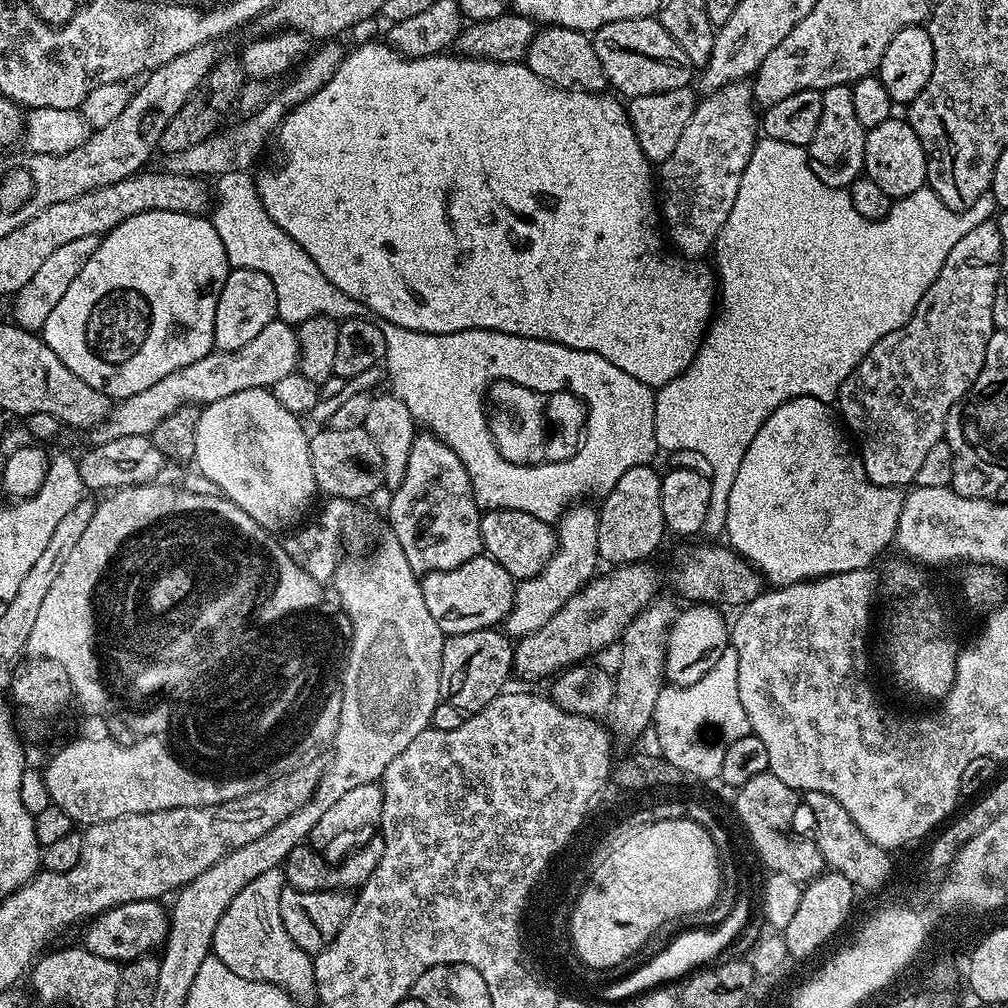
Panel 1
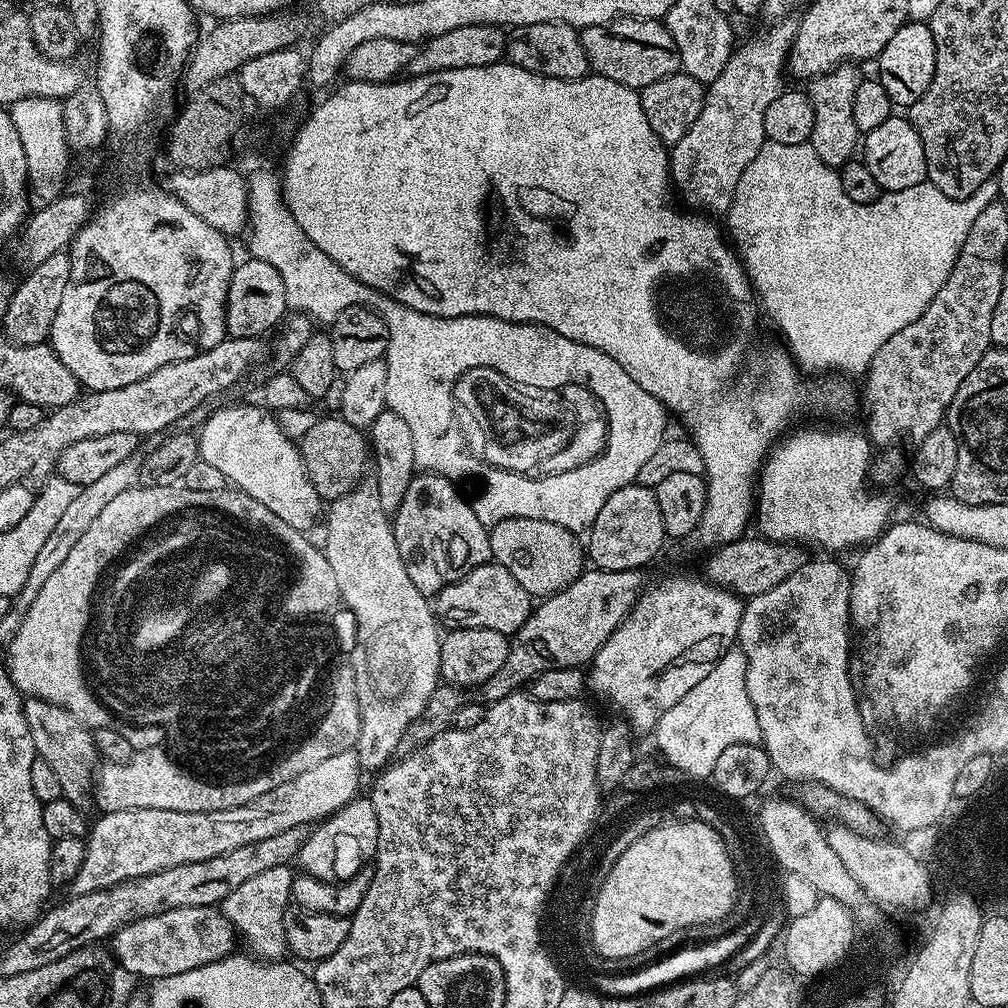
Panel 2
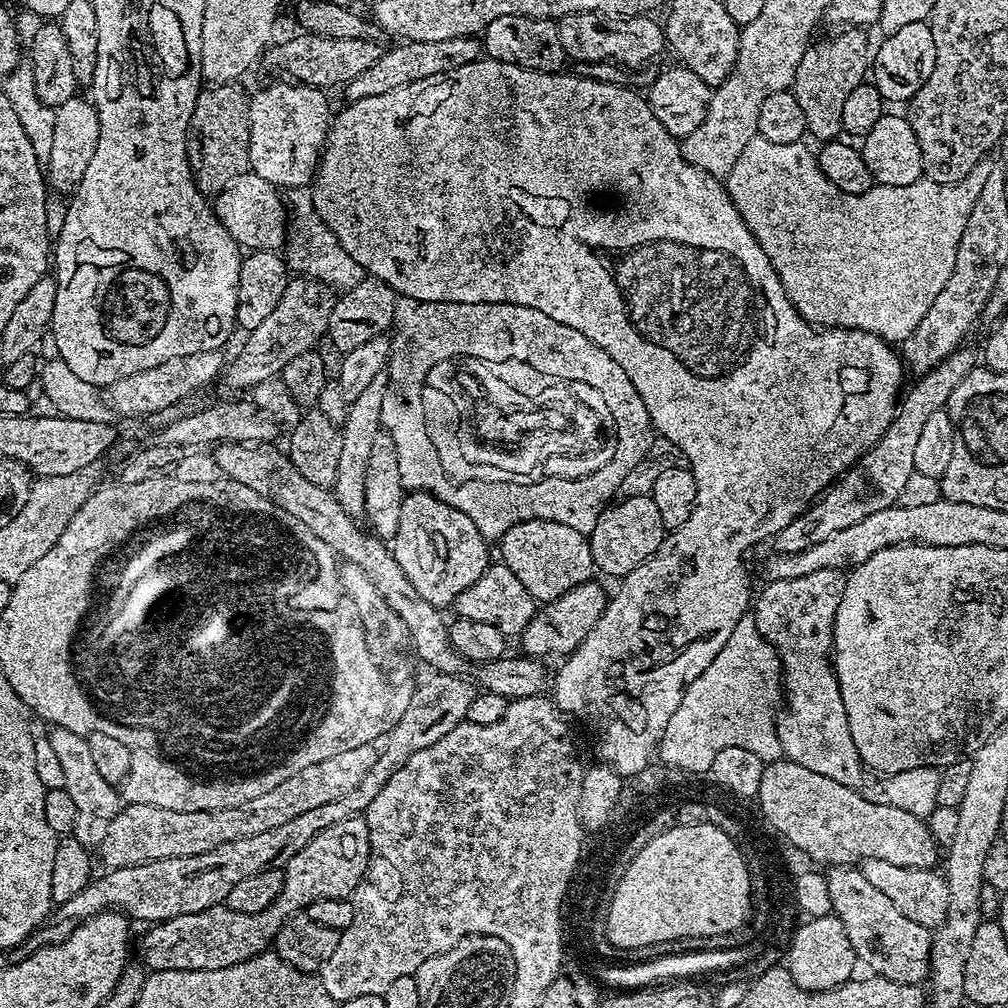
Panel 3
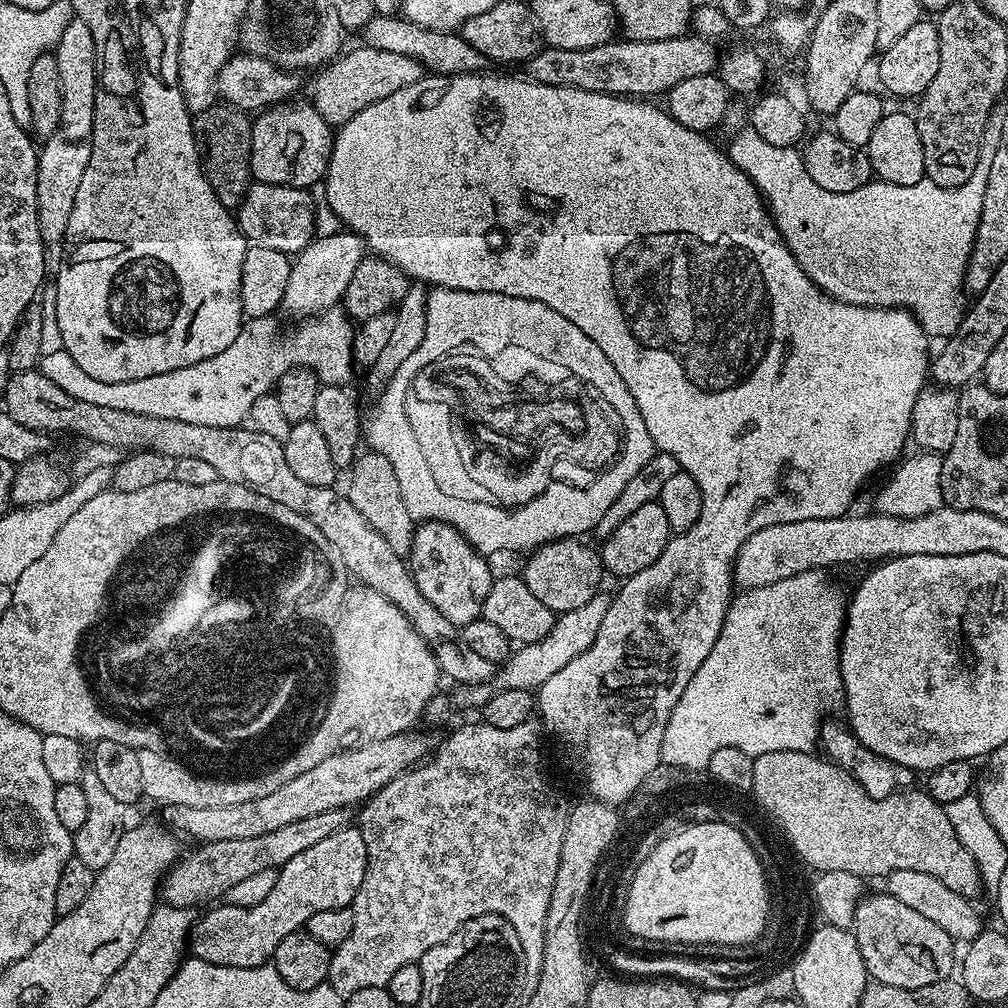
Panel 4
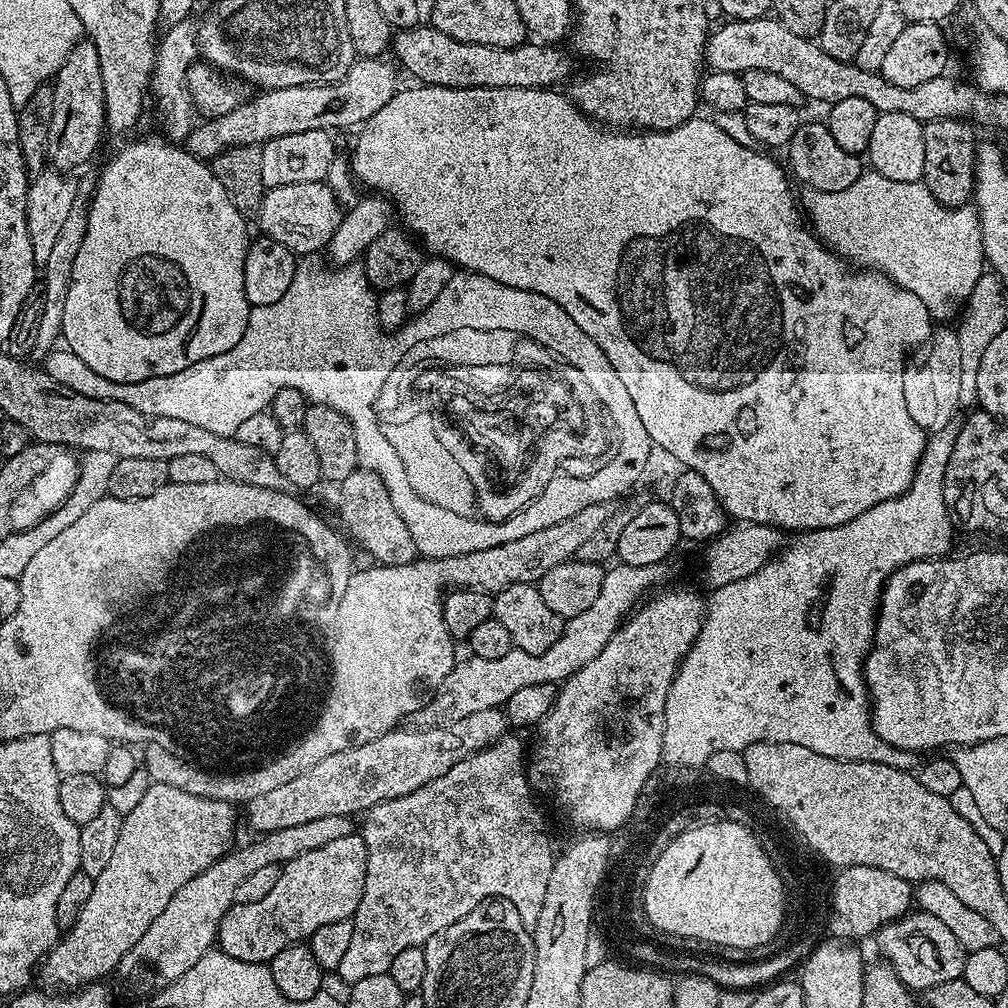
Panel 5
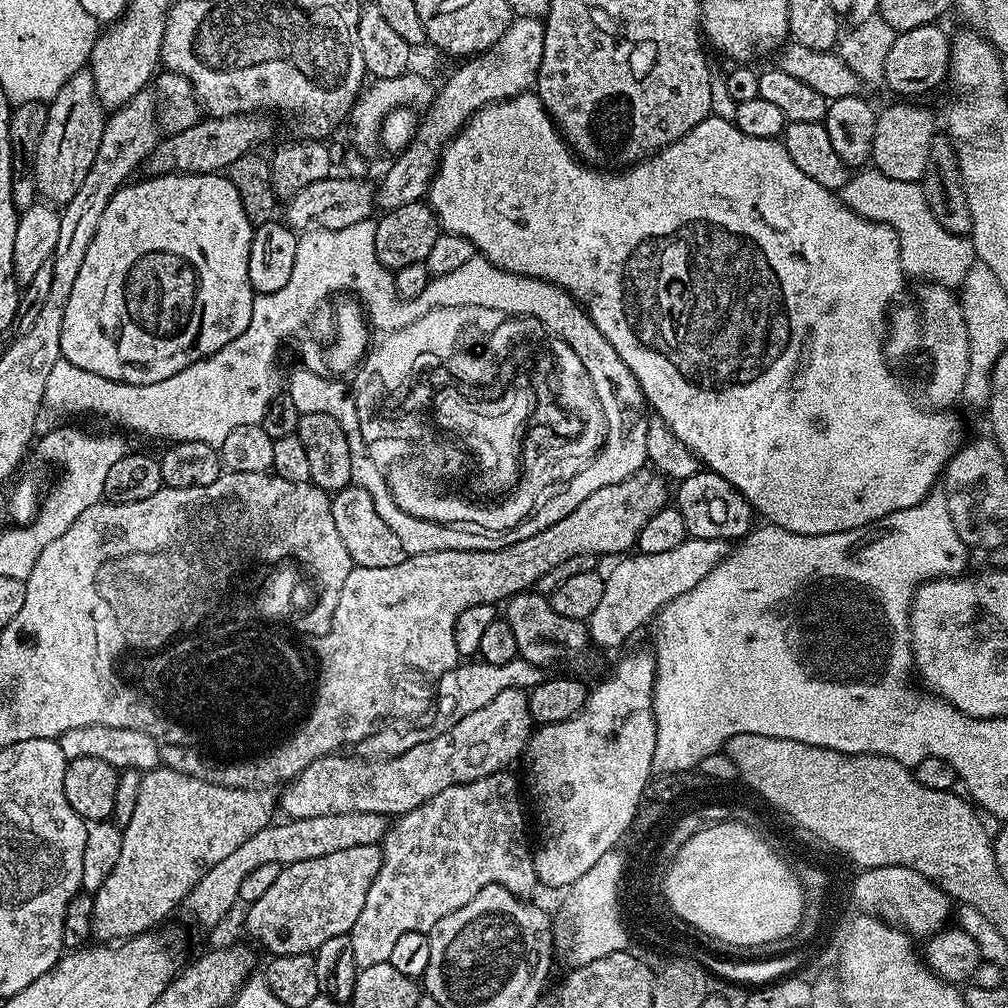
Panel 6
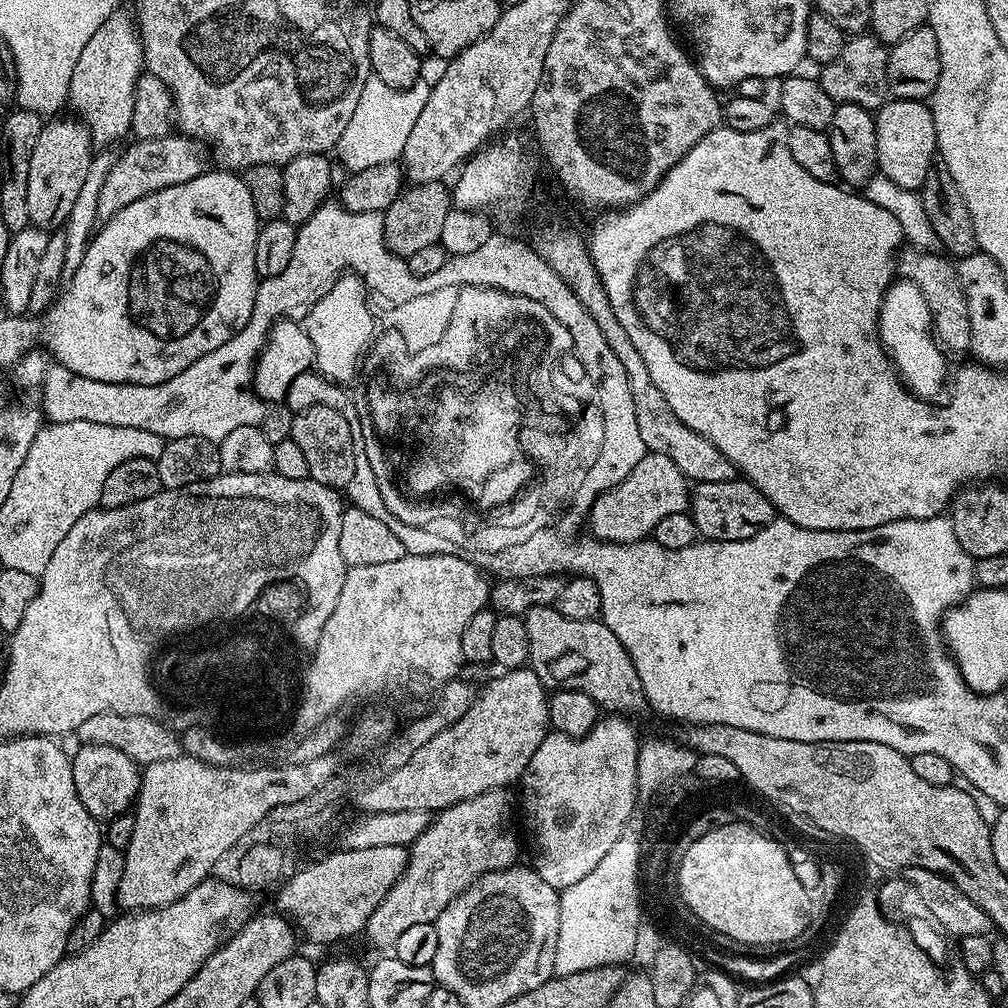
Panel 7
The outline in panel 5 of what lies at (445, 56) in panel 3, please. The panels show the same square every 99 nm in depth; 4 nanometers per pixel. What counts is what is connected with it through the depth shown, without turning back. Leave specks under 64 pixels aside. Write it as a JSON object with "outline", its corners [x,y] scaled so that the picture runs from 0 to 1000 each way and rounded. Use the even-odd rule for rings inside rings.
{"outline":[[[354,58],[343,73],[330,83],[280,85],[255,90],[254,96],[244,97],[228,113],[195,122],[185,140],[187,151],[197,159],[209,161],[226,147],[257,143],[280,137],[280,133],[300,133],[300,129],[330,129],[361,124],[371,117],[395,90],[394,68],[381,58]]]}

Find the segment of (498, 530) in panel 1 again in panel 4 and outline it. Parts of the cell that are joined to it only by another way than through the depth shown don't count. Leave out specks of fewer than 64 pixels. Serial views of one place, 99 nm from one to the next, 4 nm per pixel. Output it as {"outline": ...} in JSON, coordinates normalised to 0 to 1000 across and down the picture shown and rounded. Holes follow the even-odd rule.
{"outline":[[[575,534],[547,536],[523,553],[525,556],[520,560],[518,573],[522,581],[526,581],[526,589],[530,589],[530,593],[539,597],[547,607],[555,609],[573,605],[573,601],[581,601],[581,597],[596,586],[595,578],[601,574],[599,559],[595,556],[594,547],[579,538]]]}

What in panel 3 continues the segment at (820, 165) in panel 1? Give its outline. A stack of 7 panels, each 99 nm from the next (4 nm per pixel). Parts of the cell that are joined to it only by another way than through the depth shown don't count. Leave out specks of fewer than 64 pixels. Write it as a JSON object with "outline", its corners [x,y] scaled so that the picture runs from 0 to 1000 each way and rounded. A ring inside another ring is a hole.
{"outline":[[[841,26],[830,32],[833,33],[822,40],[811,39],[803,44],[796,62],[792,62],[792,73],[784,88],[800,112],[801,134],[811,135],[813,141],[830,138],[837,131],[835,105],[847,85],[858,82],[863,71],[863,48],[861,52],[861,36],[857,33],[860,31],[853,26]]]}

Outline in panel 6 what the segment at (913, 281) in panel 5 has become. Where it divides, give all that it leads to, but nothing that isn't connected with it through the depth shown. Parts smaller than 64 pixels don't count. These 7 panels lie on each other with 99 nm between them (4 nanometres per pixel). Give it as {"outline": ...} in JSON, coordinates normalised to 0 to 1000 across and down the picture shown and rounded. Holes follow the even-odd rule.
{"outline":[[[865,165],[860,169],[850,170],[841,178],[839,185],[832,188],[831,193],[843,208],[847,208],[855,216],[885,226],[890,234],[897,237],[893,259],[902,275],[914,274],[917,277],[914,279],[947,287],[956,281],[958,272],[970,260],[960,234],[942,232],[942,228],[931,224],[928,216],[921,211],[917,188],[912,182],[908,187],[897,187],[897,181],[879,177],[879,173]]]}

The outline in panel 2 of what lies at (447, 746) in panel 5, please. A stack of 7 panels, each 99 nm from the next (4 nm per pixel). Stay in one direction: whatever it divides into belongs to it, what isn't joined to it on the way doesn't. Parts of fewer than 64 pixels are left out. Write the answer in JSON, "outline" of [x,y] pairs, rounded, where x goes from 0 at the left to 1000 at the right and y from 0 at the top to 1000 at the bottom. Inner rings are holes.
{"outline":[[[352,745],[331,748],[331,752],[322,752],[315,760],[308,760],[300,768],[288,772],[288,776],[280,776],[280,780],[272,780],[264,788],[252,792],[252,796],[244,796],[244,800],[236,800],[232,804],[212,804],[211,806],[186,806],[185,804],[117,804],[96,809],[94,817],[90,818],[85,830],[83,842],[85,851],[81,855],[81,863],[77,863],[71,872],[70,884],[74,888],[89,887],[90,884],[105,883],[117,879],[129,872],[141,871],[166,861],[180,859],[181,856],[202,855],[204,852],[224,848],[242,836],[256,836],[262,831],[269,831],[282,823],[292,820],[310,819],[318,813],[330,810],[339,800],[354,793],[357,782],[359,763],[357,753]]]}

